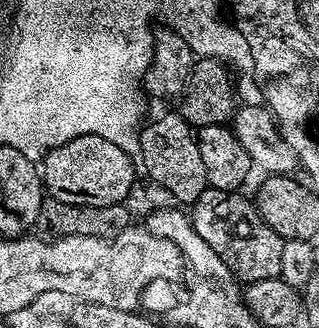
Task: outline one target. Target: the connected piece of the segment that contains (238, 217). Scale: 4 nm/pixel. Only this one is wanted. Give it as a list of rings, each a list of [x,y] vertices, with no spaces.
[[[209,187],[190,207],[192,227],[222,257],[241,284],[275,279],[282,269],[284,238],[266,223],[258,213],[255,202],[240,191],[223,191]]]

